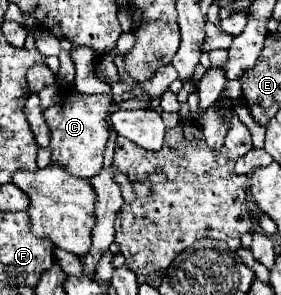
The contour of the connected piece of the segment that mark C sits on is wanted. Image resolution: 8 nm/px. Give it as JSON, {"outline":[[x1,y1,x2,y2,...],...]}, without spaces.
{"outline":[[61,86,59,100,45,108,45,122,51,130,51,160,57,164,63,164,73,176,79,178,93,178,103,168,103,152,107,144,107,126,103,118,107,116,111,108,111,96,109,94,83,94,73,88]]}

